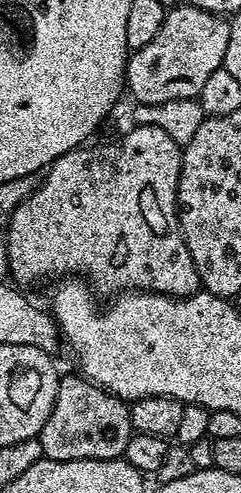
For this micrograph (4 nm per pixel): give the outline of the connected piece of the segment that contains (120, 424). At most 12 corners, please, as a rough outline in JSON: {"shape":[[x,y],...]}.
{"shape":[[87,378],[58,379],[37,439],[57,462],[123,457],[130,408]]}

